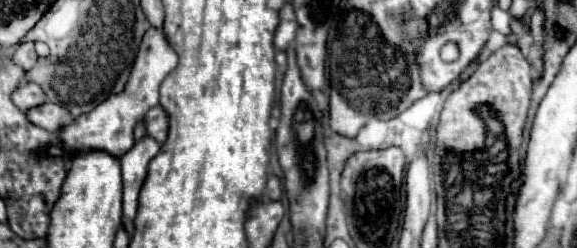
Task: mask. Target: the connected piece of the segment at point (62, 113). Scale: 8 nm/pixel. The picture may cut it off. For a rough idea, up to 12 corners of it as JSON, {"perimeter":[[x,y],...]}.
{"perimeter":[[56,103],[28,109],[34,125],[56,133],[66,123],[68,111]]}

